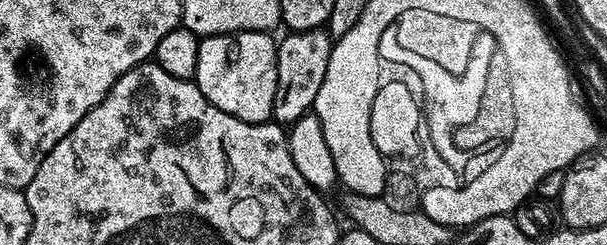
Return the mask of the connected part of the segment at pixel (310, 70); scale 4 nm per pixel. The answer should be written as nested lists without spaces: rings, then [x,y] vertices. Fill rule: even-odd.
[[[323,28],[304,32],[287,32],[284,40],[278,41],[277,50],[277,94],[273,94],[274,123],[290,126],[308,115],[315,107],[317,90],[325,82],[325,70],[329,70],[329,54],[333,37]]]

